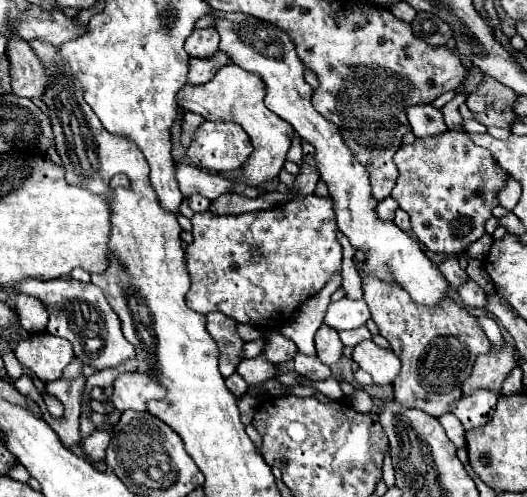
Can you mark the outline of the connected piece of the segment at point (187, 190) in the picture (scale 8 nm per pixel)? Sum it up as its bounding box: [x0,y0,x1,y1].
[177,163,233,201]

